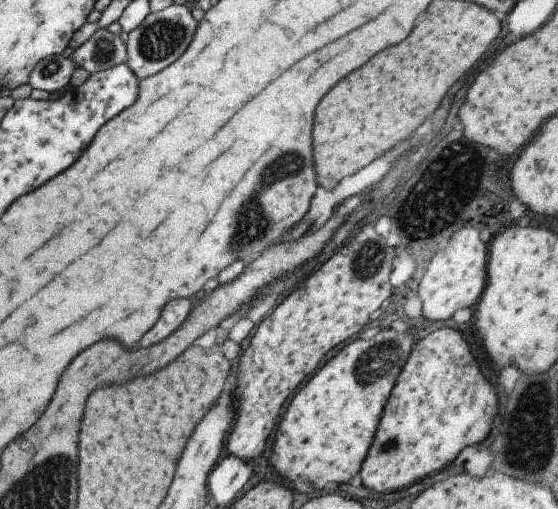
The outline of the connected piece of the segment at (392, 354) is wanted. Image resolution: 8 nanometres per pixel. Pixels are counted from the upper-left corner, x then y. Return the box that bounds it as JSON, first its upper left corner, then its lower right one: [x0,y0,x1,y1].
[269,329,413,493]

